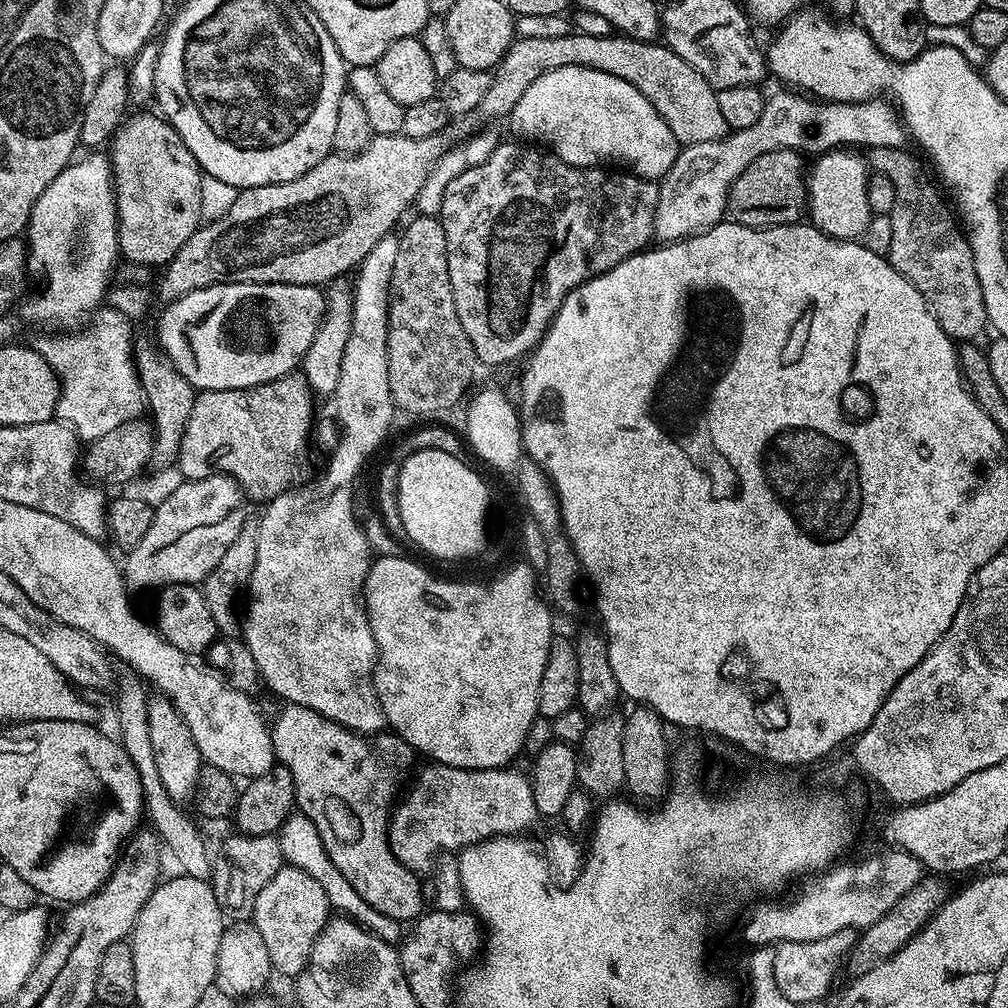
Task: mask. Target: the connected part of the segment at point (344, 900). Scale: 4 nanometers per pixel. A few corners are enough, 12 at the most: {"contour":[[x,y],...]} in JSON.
{"contour":[[289,816],[278,839],[285,865],[326,890],[329,909],[388,944],[401,921],[378,914],[342,878],[310,818]]}

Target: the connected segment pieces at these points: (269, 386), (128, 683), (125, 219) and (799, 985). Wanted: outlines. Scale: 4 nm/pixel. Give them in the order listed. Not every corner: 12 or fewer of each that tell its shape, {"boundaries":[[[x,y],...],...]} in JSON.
{"boundaries":[[[303,375],[201,391],[185,481],[230,476],[249,501],[289,491],[308,452]],[[139,679],[118,696],[118,739],[138,770],[147,821],[183,875],[208,880],[199,825],[166,793]],[[163,115],[110,152],[120,255],[167,265],[202,224],[200,163]],[[857,933],[775,945],[790,1002],[823,1001]]]}

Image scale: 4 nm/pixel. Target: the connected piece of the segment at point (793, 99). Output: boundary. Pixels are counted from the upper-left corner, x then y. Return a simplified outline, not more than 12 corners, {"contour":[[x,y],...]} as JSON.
{"contour":[[796,90],[754,126],[681,147],[659,181],[657,241],[721,223],[734,178],[783,148],[905,147],[895,107]]}

